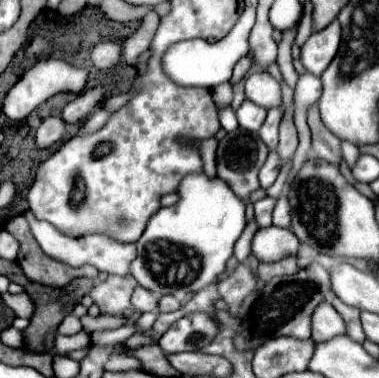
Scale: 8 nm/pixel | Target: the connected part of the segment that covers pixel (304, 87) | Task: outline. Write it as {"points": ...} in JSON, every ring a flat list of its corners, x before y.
{"points":[[310,73,300,75,300,79,296,83,296,91,294,91,299,145,298,151,294,153,294,159,292,159,292,171,290,173,296,173,300,169,302,161,306,159,307,152,311,147,311,132,307,124,307,110,308,105,312,105,320,99,320,91,322,91,322,83,320,83,318,77,312,77]]}

